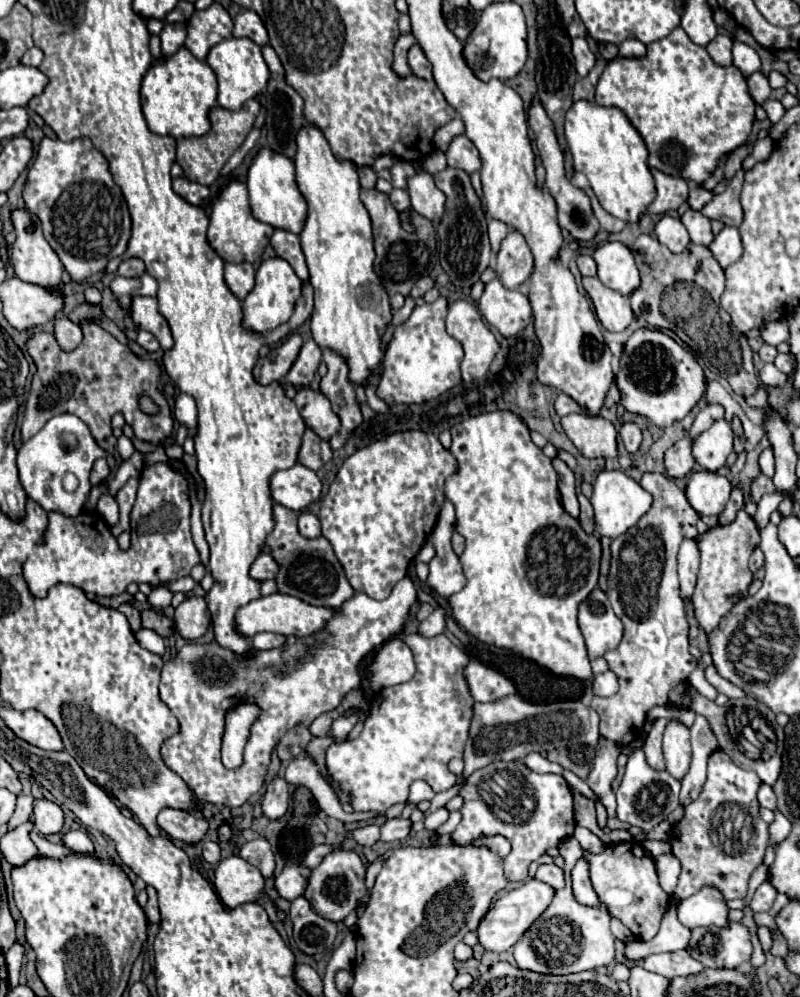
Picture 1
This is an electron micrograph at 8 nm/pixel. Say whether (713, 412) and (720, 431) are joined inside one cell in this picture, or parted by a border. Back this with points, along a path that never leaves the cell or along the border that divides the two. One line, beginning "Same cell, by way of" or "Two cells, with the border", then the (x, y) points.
Two cells, with the border (692, 439), (695, 439), (701, 432), (708, 430), (717, 420), (725, 418)

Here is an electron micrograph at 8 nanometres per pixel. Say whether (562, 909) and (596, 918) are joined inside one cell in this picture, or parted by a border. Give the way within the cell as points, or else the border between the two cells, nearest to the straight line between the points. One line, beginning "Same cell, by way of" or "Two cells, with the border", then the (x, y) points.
Same cell, by way of (580, 917)

